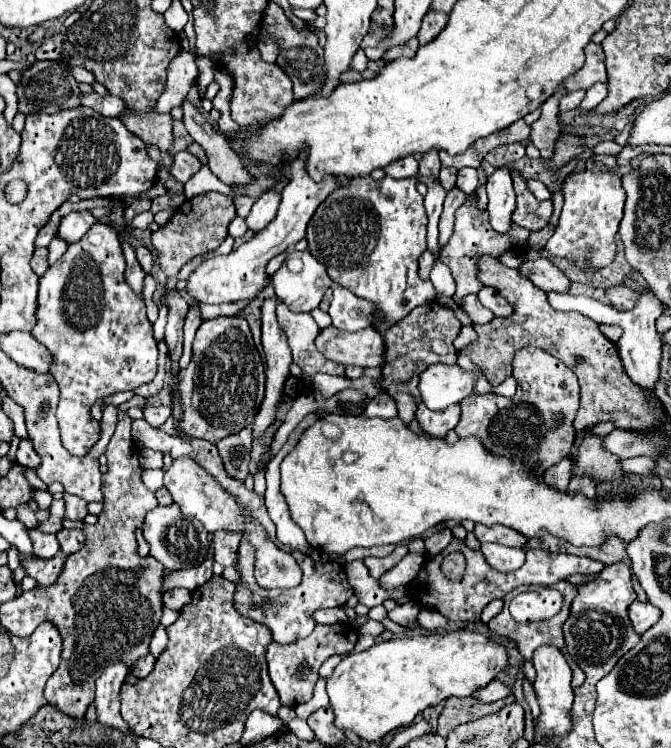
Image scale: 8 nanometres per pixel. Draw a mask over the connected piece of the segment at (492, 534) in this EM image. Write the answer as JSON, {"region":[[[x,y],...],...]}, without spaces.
{"region":[[[475,525],[475,537],[481,543],[493,541],[493,543],[501,543],[501,545],[509,545],[509,547],[525,547],[527,537],[519,535],[517,531],[511,531],[507,527],[481,527]]]}

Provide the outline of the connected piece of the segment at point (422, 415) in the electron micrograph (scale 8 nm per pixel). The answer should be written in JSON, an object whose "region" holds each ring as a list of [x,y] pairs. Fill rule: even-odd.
{"region":[[[419,403],[415,417],[421,423],[421,429],[425,433],[429,433],[433,437],[441,437],[441,435],[447,435],[451,429],[457,427],[459,417],[461,417],[461,407],[451,405],[443,411],[431,411],[425,407],[425,403]]]}

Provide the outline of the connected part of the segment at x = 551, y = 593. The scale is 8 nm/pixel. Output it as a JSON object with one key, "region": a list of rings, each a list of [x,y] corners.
{"region":[[[545,587],[515,595],[509,603],[509,611],[517,623],[531,623],[557,615],[561,611],[561,603],[563,595],[557,589]]]}

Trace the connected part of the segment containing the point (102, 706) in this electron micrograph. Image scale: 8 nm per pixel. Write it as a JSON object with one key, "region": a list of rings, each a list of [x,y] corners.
{"region":[[[113,663],[95,681],[95,705],[99,723],[105,727],[115,727],[121,731],[131,731],[119,715],[119,689],[129,673],[125,663]]]}

